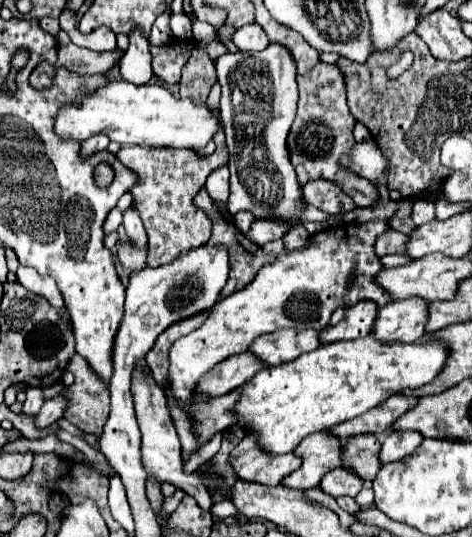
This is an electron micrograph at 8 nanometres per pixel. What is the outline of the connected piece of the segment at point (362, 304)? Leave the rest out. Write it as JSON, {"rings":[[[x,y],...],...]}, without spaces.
{"rings":[[[359,301],[347,307],[345,317],[335,327],[327,327],[321,331],[321,343],[337,343],[373,333],[377,313],[379,307],[375,305],[375,301]]]}

